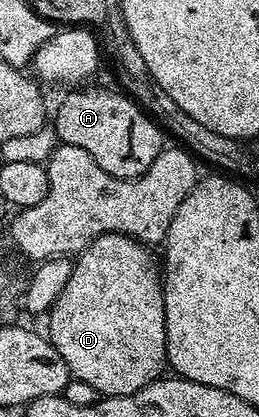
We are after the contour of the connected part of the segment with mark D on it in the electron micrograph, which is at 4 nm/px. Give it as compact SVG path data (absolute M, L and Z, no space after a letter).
M103 234L95 238L90 245L82 251L75 259L70 280L66 280L66 288L62 288L62 296L46 315L48 330L46 337L52 343L52 347L66 360L66 368L72 378L82 380L90 384L101 396L113 398L114 396L126 396L146 388L146 384L155 382L157 378L165 373L168 353L166 352L166 308L164 307L164 283L162 281L162 270L158 265L158 258L151 254L149 247L142 242L135 242L133 238L128 238L125 234Z

